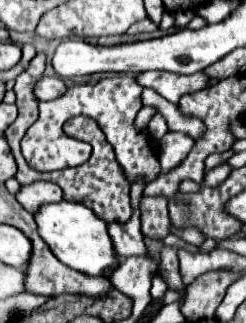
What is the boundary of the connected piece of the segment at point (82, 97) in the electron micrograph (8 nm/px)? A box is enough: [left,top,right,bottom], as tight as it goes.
[22,74,160,184]

